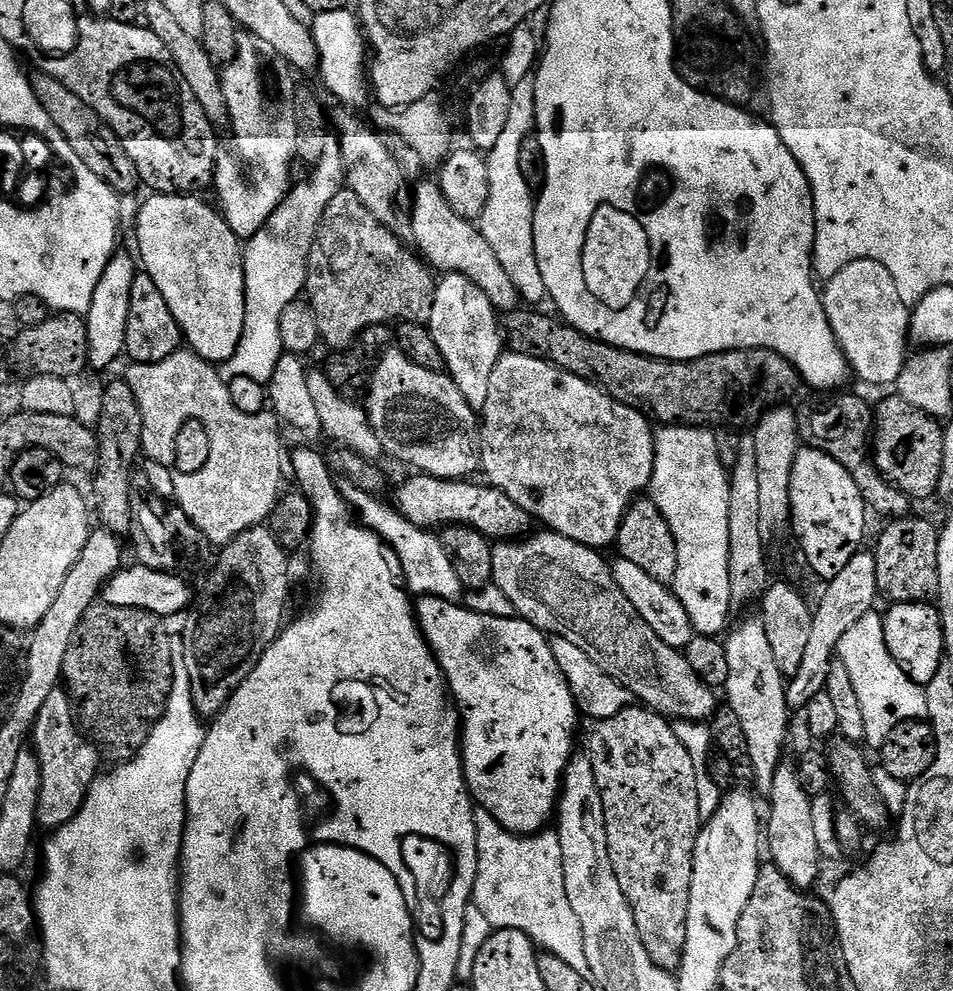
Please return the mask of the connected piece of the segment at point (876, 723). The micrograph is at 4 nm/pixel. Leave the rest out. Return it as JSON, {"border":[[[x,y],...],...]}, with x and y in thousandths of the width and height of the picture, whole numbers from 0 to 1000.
{"border":[[[922,617],[905,620],[905,624],[900,624],[900,628],[896,628],[896,632],[888,636],[888,640],[884,640],[879,665],[888,672],[892,679],[892,689],[900,699],[900,712],[905,712],[900,731],[907,734],[906,750],[912,756],[924,755],[930,745],[934,745],[934,737],[938,737],[938,733],[956,727],[970,727],[973,724],[971,691],[959,689],[951,680],[951,676],[946,676],[942,668],[938,668],[930,652],[928,623]]]}

